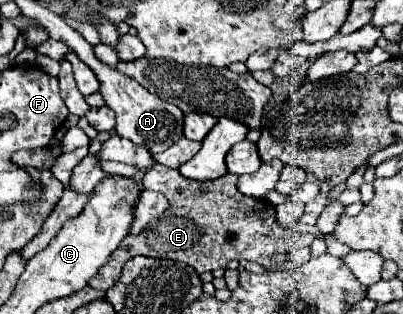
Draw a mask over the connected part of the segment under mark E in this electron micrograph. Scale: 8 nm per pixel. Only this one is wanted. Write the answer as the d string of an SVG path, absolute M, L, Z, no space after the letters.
M155 165L142 179L144 190L157 191L167 197L169 209L161 219L149 221L137 235L127 235L123 245L111 253L111 261L91 279L91 287L109 289L121 275L123 263L137 255L155 259L173 259L195 267L197 273L225 269L229 261L253 261L265 269L275 269L269 263L273 253L289 253L293 249L311 247L317 235L297 235L275 221L275 207L263 199L245 197L237 191L237 175L227 173L217 181L191 181L165 165Z

